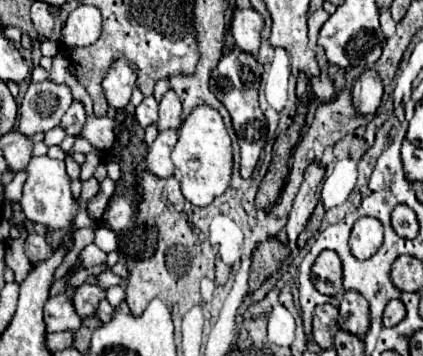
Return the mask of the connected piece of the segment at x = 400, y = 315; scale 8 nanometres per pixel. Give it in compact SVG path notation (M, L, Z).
M394 299L394 301L390 301L390 303L386 305L386 309L384 309L384 325L386 325L386 327L398 325L404 317L406 317L406 307L404 307L402 301Z

